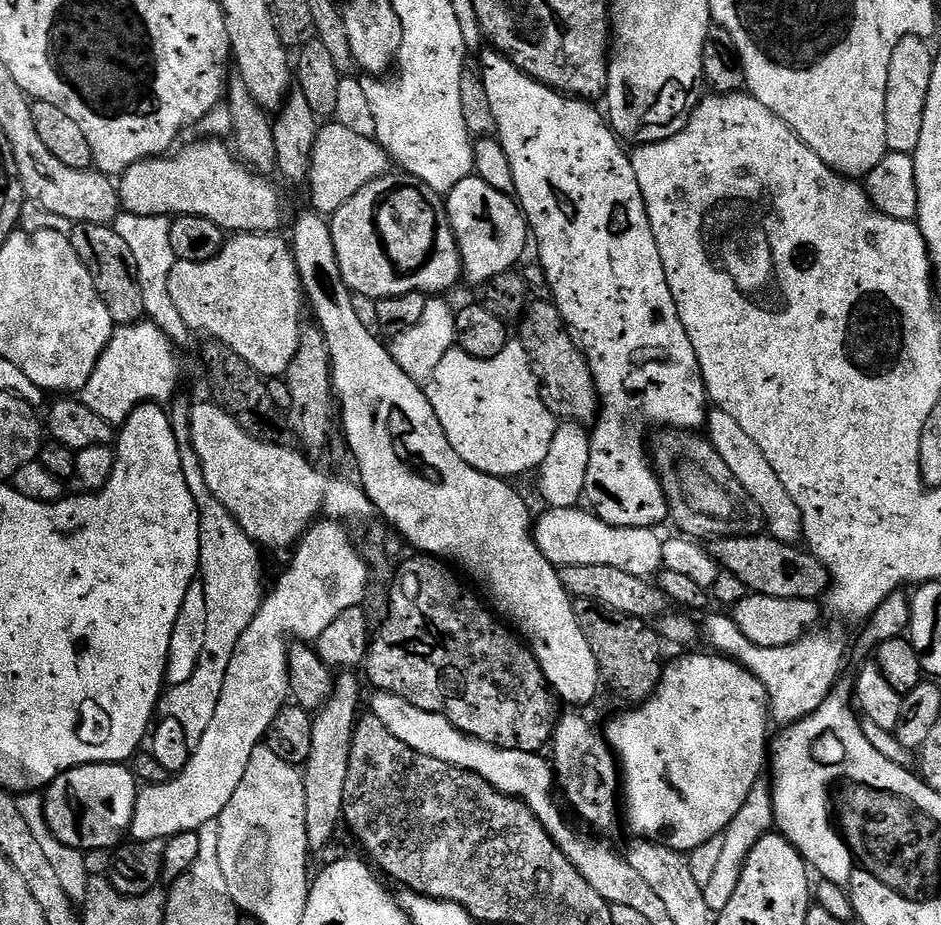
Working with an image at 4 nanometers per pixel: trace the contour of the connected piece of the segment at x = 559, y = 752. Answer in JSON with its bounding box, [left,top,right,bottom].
[550,715,618,828]

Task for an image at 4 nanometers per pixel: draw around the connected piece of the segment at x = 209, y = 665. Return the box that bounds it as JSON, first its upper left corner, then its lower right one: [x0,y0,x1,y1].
[158,400,266,746]

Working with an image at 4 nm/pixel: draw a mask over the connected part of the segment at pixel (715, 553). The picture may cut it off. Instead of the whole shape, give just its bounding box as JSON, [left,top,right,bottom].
[710,536,830,601]

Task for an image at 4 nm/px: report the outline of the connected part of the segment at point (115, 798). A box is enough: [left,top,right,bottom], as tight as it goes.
[43,764,138,854]

